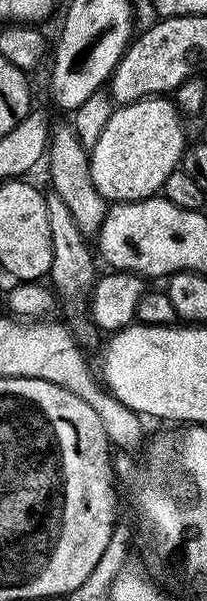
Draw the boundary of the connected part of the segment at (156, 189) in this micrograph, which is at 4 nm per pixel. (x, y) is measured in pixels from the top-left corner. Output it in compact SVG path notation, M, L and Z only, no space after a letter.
M165 95L144 97L142 101L132 101L130 105L114 108L111 119L107 119L107 127L103 127L103 135L99 135L89 153L91 179L99 195L103 195L106 202L120 203L141 201L144 197L160 194L167 177L179 169L181 157L185 153L187 138L185 125L181 120L183 120L181 110Z

